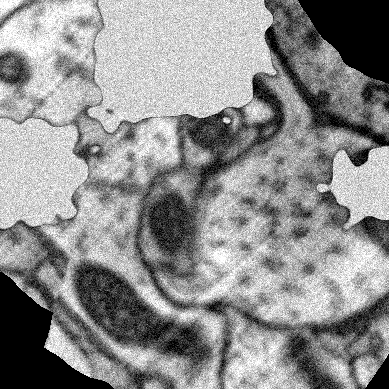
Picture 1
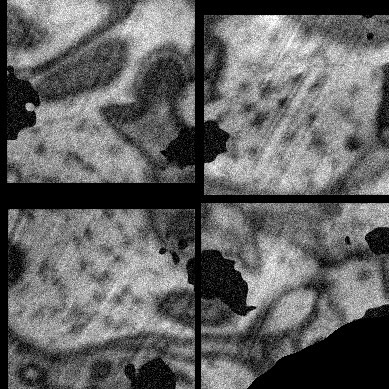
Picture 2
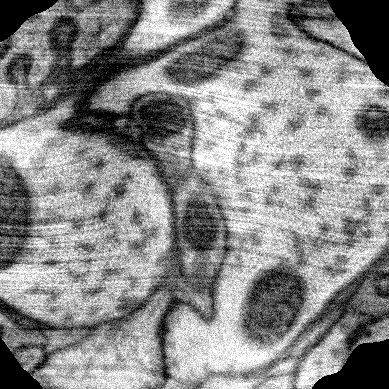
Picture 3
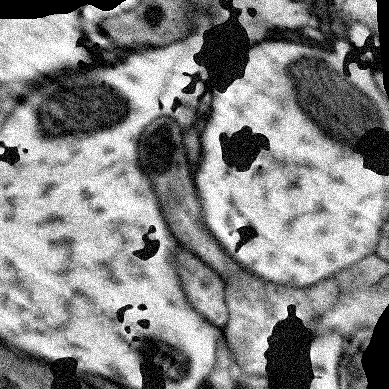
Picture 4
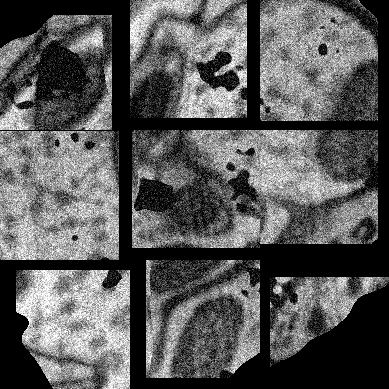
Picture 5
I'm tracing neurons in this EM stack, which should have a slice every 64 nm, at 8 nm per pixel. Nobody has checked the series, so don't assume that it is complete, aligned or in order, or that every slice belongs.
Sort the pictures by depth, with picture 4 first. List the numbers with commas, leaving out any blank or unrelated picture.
4, 2, 3, 5, 1

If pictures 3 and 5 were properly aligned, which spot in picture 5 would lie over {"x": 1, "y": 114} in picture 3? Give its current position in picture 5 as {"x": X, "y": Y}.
{"x": 342, "y": 211}

